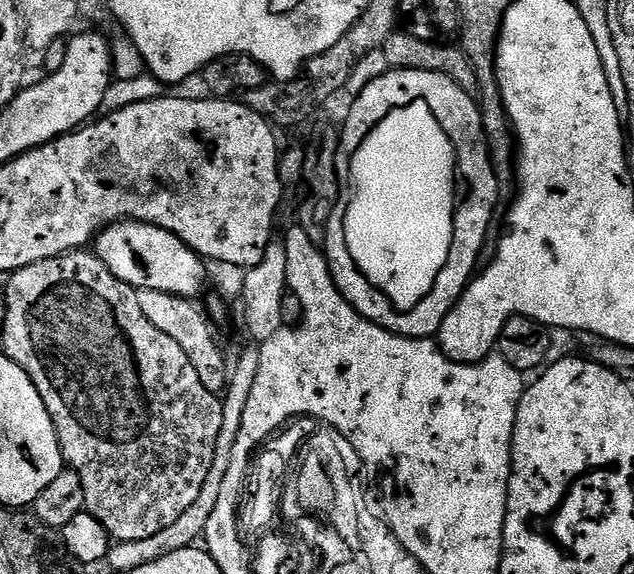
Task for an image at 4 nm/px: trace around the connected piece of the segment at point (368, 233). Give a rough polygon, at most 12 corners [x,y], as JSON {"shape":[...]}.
{"shape":[[431,106],[383,116],[339,178],[355,274],[407,314],[469,183]]}

